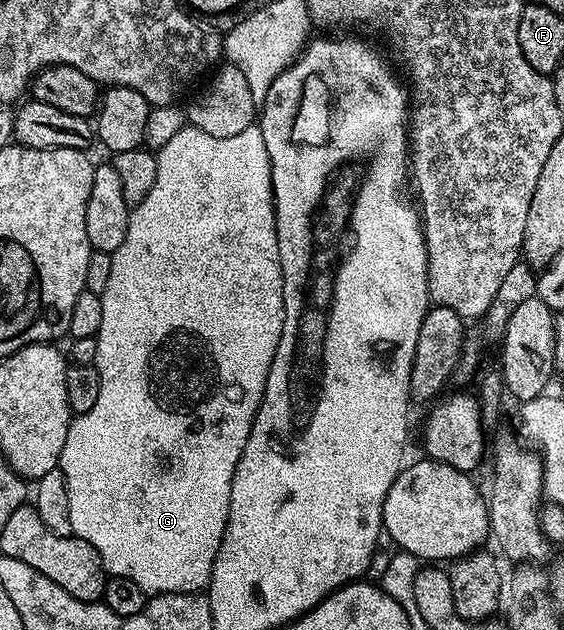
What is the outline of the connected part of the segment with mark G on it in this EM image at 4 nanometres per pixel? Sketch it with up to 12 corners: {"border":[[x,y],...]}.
{"border":[[260,126],[156,152],[73,535],[208,588],[283,333]]}

